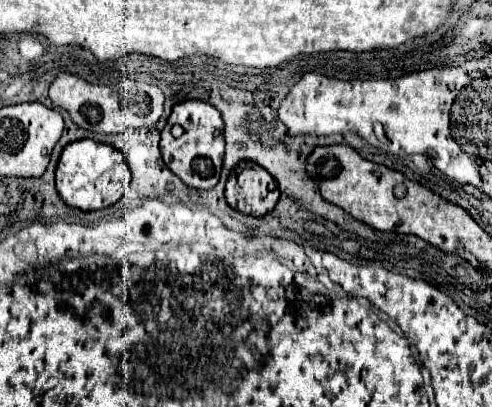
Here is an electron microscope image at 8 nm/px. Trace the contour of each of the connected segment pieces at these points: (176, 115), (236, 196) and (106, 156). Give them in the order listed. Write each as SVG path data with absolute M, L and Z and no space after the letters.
M197 98L183 100L173 106L165 128L161 130L161 154L173 174L177 174L191 188L209 190L219 182L223 152L223 118L215 106Z
M241 160L227 178L227 204L249 216L267 214L279 200L279 190L267 190L269 182L271 174L263 166L251 160Z
M85 138L75 140L63 148L55 178L57 190L69 206L75 206L79 210L101 210L121 200L131 182L131 172L123 154L115 146Z

